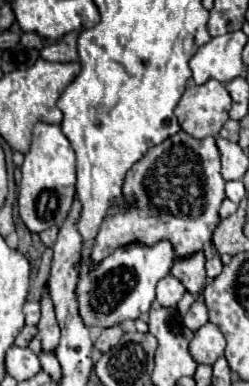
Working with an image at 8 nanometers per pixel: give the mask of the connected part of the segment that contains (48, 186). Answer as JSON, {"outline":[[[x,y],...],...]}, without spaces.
{"outline":[[[38,122],[32,134],[32,146],[24,156],[22,180],[18,190],[20,218],[32,232],[42,232],[50,226],[62,226],[72,202],[76,188],[76,154],[70,140],[64,136],[58,124]]]}

